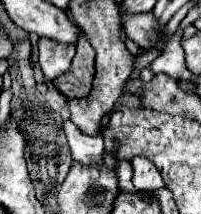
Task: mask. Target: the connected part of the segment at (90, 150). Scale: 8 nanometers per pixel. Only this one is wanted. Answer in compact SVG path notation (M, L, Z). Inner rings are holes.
M65 121L63 129L65 129L67 143L69 143L69 149L71 149L71 155L75 161L81 161L85 165L103 161L105 145L103 145L101 131L95 137L91 137L91 135L85 135L81 129L75 129L75 125L71 121Z

